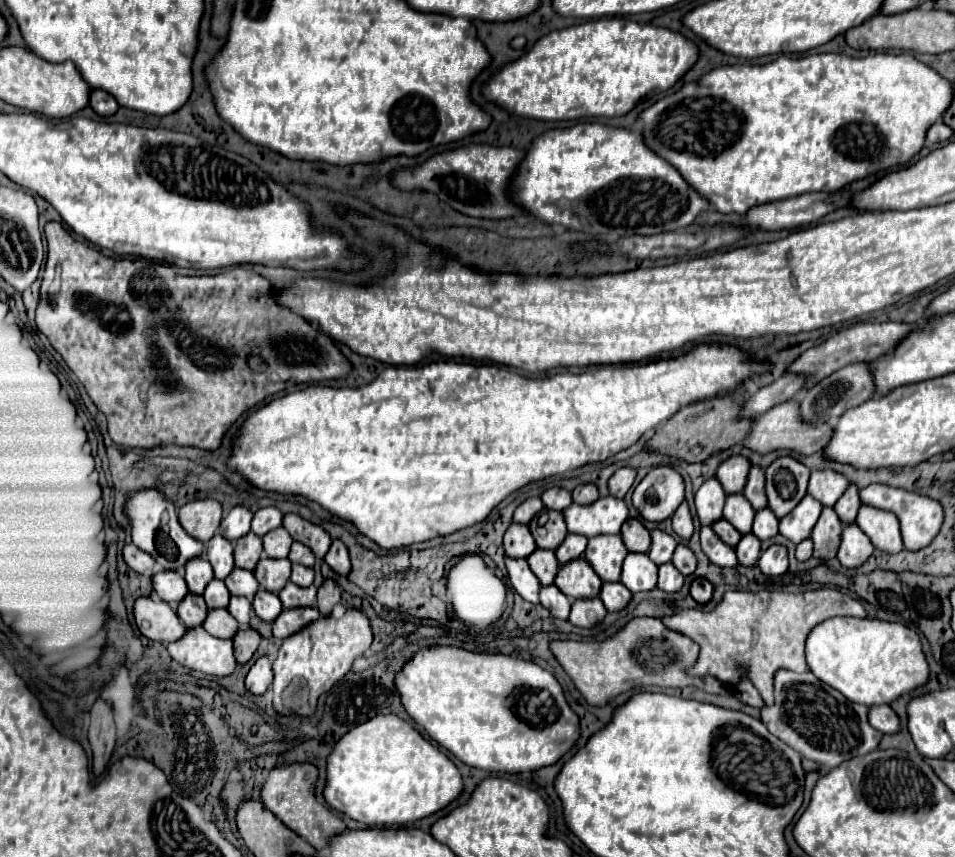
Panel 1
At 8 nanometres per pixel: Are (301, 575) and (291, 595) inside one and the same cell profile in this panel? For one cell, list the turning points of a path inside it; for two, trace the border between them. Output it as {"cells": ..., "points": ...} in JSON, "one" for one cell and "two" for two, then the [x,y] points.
{"cells":"two","points":[[290,582],[293,582],[295,585],[304,588],[310,587],[312,584],[314,584]]}

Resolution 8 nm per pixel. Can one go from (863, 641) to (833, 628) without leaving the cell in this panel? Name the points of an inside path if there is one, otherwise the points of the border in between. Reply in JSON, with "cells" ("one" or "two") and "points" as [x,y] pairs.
{"cells":"one","points":[[830,639]]}

